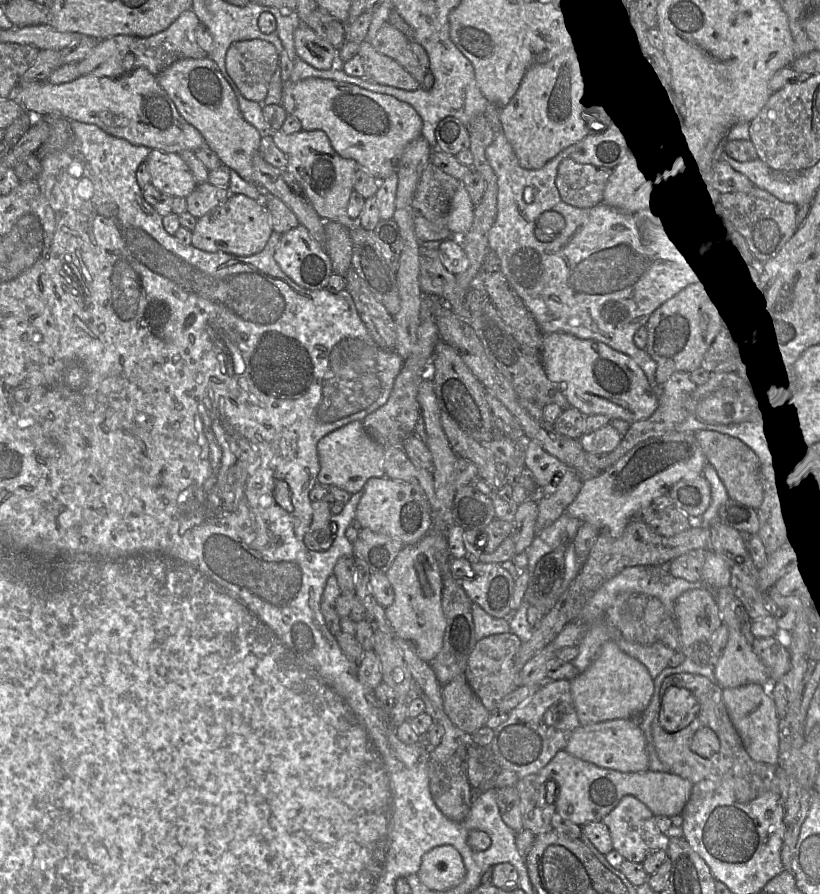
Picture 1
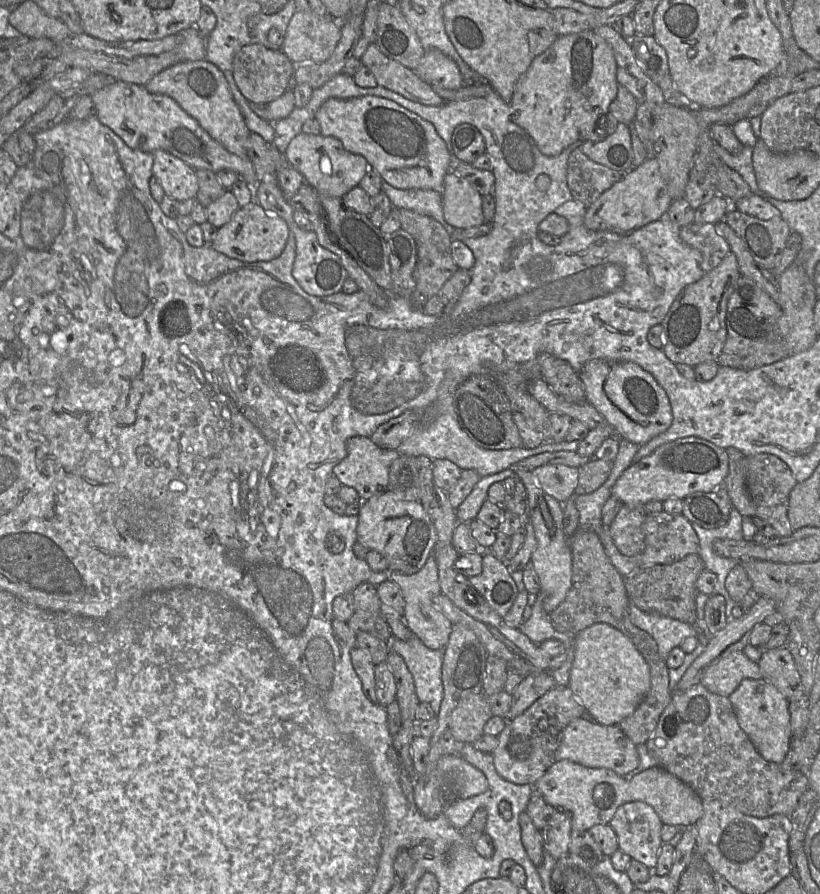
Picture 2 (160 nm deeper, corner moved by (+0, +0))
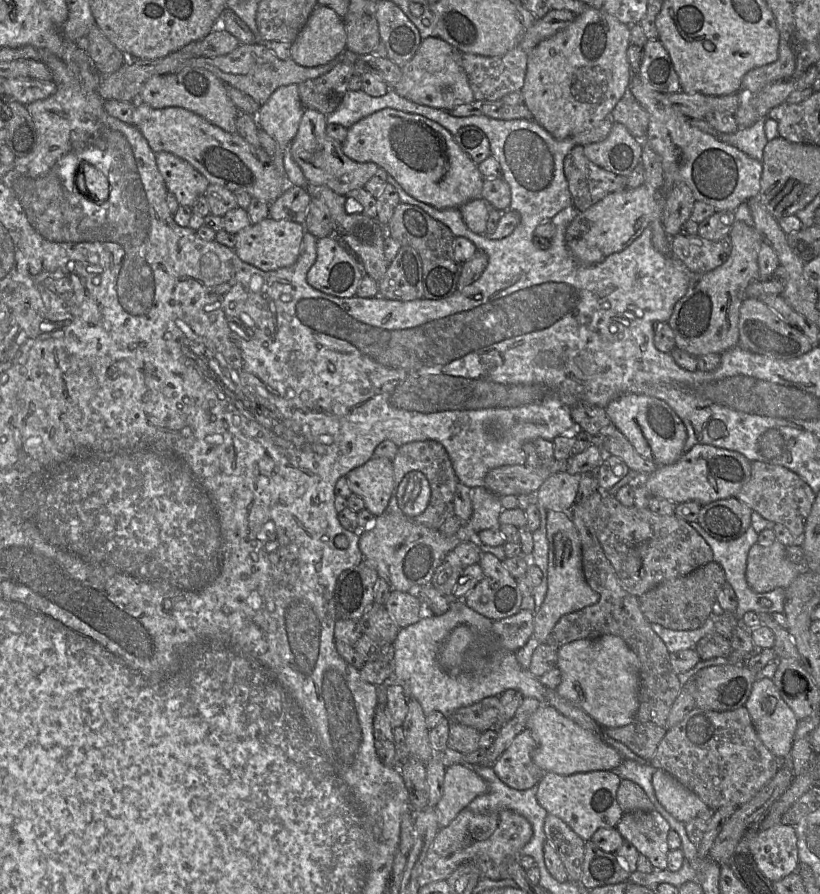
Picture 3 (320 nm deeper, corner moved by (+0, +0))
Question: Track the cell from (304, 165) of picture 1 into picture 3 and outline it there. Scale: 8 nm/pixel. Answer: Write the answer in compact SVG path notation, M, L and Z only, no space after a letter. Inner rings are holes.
M305 108L297 134L290 144L293 160L301 168L305 178L314 185L323 185L339 195L363 188L379 166L374 162L356 162L342 150L341 143L326 133L326 116L314 109Z

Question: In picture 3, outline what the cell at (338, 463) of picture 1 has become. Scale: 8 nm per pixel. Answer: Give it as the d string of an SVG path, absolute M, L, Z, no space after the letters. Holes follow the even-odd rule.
M372 457L345 477L352 493L364 500L368 511L376 517L386 512L394 491L393 464L390 459Z

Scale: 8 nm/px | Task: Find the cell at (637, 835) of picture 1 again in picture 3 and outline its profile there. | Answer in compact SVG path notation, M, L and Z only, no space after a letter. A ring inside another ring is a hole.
M656 810L624 813L616 829L640 854L646 856L654 870L667 870L668 832L670 825Z

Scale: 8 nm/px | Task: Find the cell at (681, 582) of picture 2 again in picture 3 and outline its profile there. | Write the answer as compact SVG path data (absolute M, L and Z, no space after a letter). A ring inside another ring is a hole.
M711 561L687 576L666 580L638 597L640 609L650 623L678 631L695 630L701 627L717 601L717 595L726 583L721 565Z

